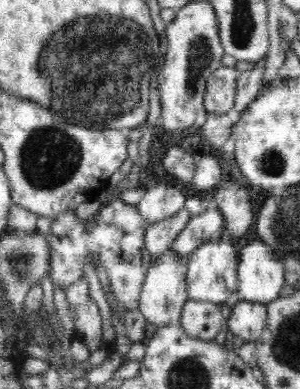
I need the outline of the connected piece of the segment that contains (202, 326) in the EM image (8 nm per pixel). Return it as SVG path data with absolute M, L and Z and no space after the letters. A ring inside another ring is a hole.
M187 300L181 312L179 324L188 335L201 340L213 340L227 328L219 303Z

